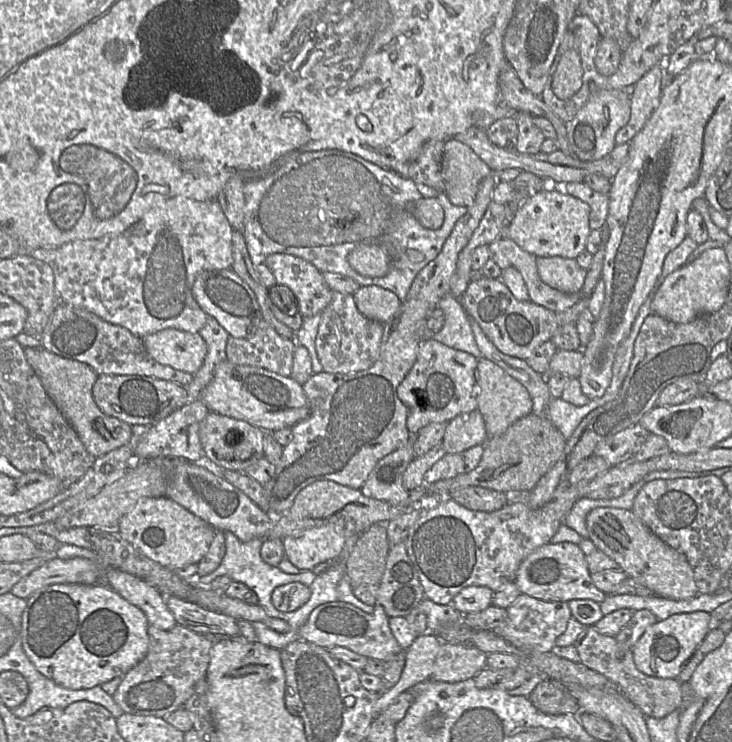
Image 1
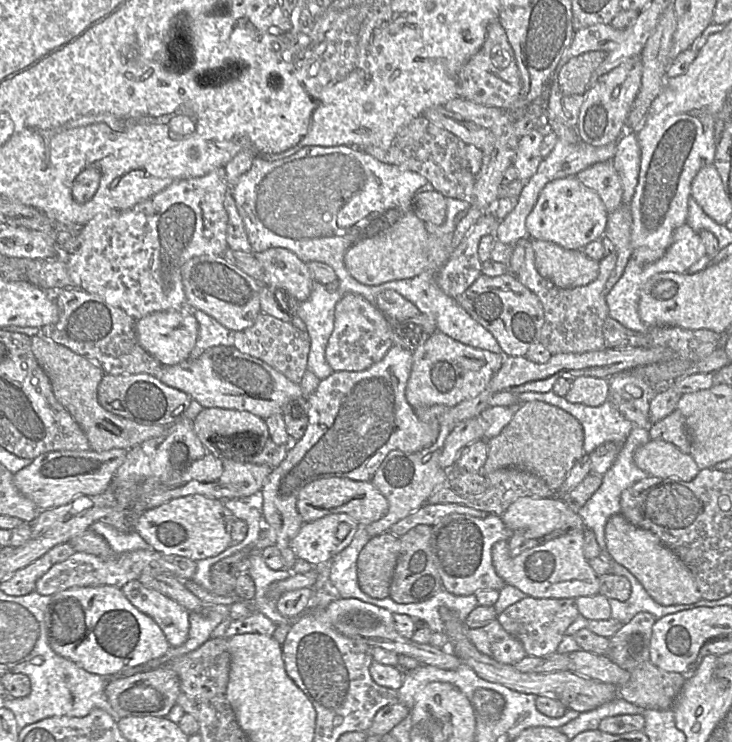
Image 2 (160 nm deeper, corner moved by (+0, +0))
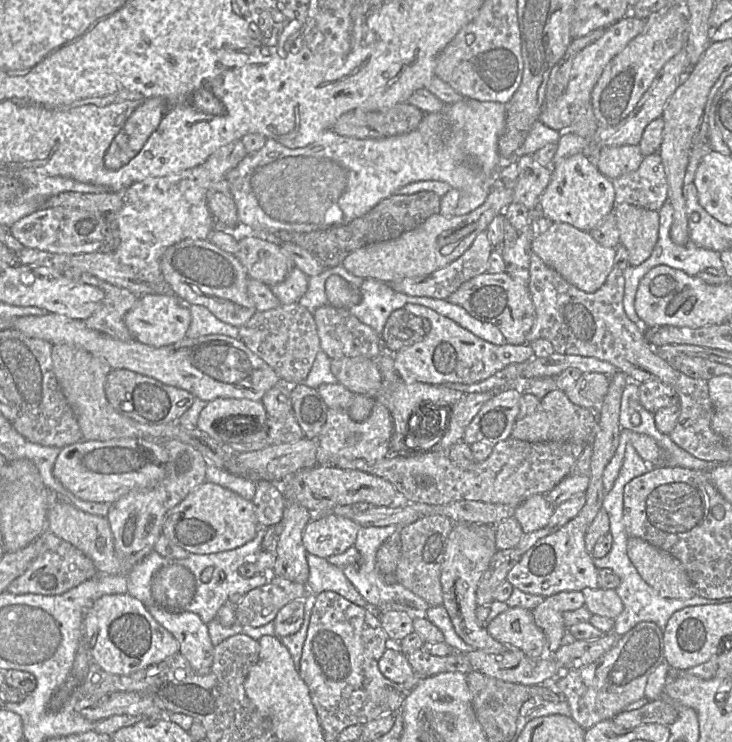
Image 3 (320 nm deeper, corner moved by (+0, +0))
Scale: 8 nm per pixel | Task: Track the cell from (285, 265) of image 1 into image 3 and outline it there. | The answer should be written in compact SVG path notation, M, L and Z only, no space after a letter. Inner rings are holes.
M245 232L238 236L237 242L235 256L244 266L249 278L261 281L269 287L285 280L294 267L292 259L274 240Z

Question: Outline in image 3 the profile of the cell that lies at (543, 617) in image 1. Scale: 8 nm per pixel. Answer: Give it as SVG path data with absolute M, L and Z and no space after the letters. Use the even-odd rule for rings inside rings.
M564 591L546 597L542 603L532 609L536 625L544 632L547 642L547 654L553 654L561 647L566 626L563 613L577 610L584 606L582 591Z

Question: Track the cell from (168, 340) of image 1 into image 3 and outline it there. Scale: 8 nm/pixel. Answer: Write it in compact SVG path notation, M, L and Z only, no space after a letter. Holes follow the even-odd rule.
M148 294L140 296L124 316L132 337L156 348L174 344L186 337L191 324L191 313L184 302L173 294Z

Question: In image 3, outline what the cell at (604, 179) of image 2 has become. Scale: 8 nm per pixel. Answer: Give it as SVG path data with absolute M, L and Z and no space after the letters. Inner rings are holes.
M623 145L602 148L594 162L605 177L614 181L637 170L643 159L639 145Z

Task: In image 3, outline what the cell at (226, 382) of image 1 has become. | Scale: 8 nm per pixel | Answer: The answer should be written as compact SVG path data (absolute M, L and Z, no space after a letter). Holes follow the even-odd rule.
M46 312L43 315L19 317L12 325L28 337L39 338L52 345L68 344L82 348L104 360L112 369L127 369L152 377L166 385L184 389L195 398L210 402L217 398L235 398L261 401L264 394L281 378L263 359L253 353L239 338L222 334L185 337L163 347L153 347L136 339L120 341L89 329L84 320Z

